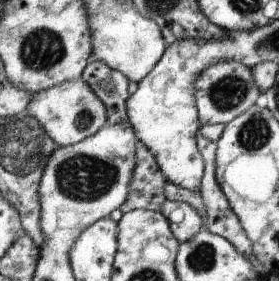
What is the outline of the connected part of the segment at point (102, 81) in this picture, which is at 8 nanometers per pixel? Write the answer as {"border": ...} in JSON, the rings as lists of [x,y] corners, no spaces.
{"border":[[[92,59],[85,69],[84,78],[108,108],[109,125],[129,120],[127,101],[132,96],[129,95],[131,80],[124,73],[109,67],[105,61]]]}

